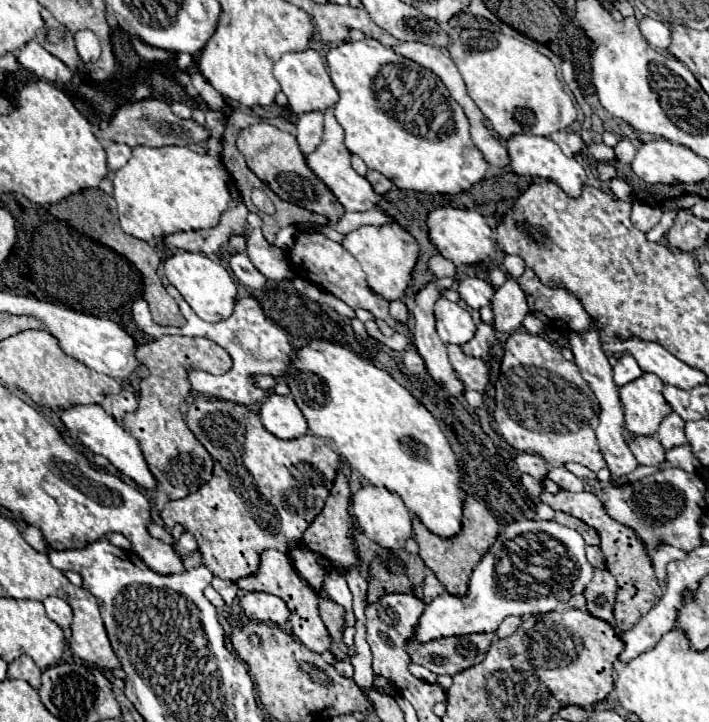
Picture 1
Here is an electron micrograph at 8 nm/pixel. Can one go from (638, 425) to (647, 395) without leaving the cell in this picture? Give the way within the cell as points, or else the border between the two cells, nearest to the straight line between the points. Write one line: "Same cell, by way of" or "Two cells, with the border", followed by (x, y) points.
Same cell, by way of (647, 412)

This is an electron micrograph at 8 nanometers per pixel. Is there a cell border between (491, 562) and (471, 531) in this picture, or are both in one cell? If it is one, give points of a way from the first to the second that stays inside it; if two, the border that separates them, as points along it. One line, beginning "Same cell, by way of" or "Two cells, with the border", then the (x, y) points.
Two cells, with the border (445, 592), (452, 595), (466, 594), (474, 567), (476, 567), (480, 559), (494, 544), (501, 527)

